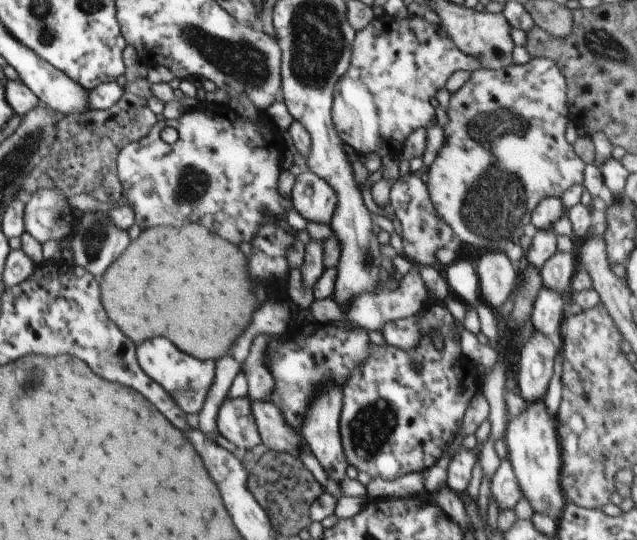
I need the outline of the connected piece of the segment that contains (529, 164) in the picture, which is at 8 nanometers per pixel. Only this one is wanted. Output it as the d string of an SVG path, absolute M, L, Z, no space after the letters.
M535 57L523 66L513 63L511 66L498 71L482 67L472 71L470 80L458 92L451 94L450 106L446 110L448 124L443 128L444 144L442 144L438 156L434 158L434 162L429 165L429 178L426 187L436 212L452 228L458 243L464 242L464 244L470 244L470 246L476 246L476 248L482 248L482 250L500 248L500 246L504 246L504 242L506 244L508 242L518 244L523 235L524 226L531 223L531 213L542 200L549 197L558 198L572 186L583 185L586 165L576 155L572 144L568 144L565 138L566 128L568 128L569 123L569 112L568 108L566 108L567 95L568 85L566 84L565 76L562 76L561 70L557 68L557 65L552 60L545 57Z

